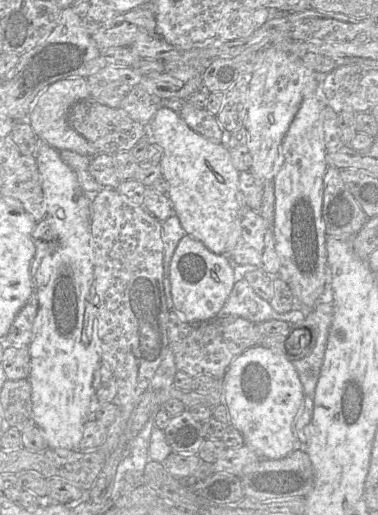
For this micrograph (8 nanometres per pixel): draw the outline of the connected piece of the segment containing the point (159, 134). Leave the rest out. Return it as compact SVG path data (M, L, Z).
M165 106L158 109L151 121L149 138L163 149L160 162L162 177L168 182L168 197L185 233L201 241L212 252L228 255L229 236L245 203L239 188L240 172L234 166L226 144L214 142L197 133L186 124L179 113Z

